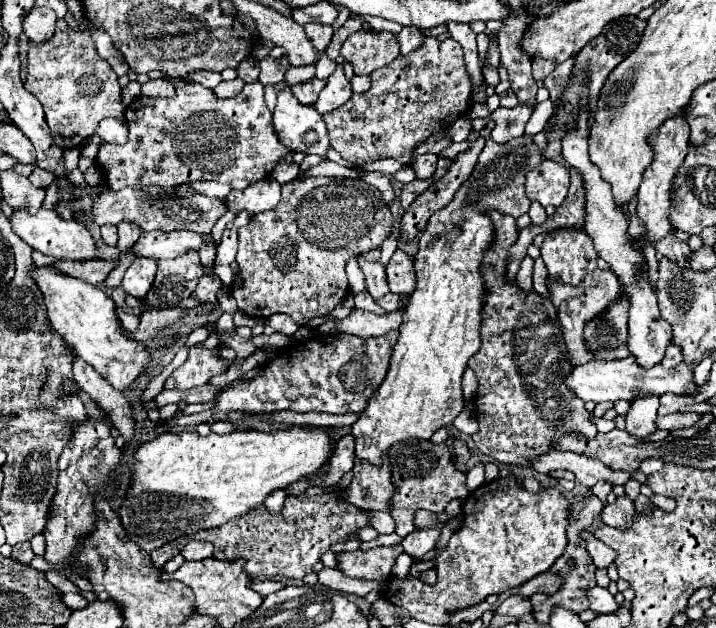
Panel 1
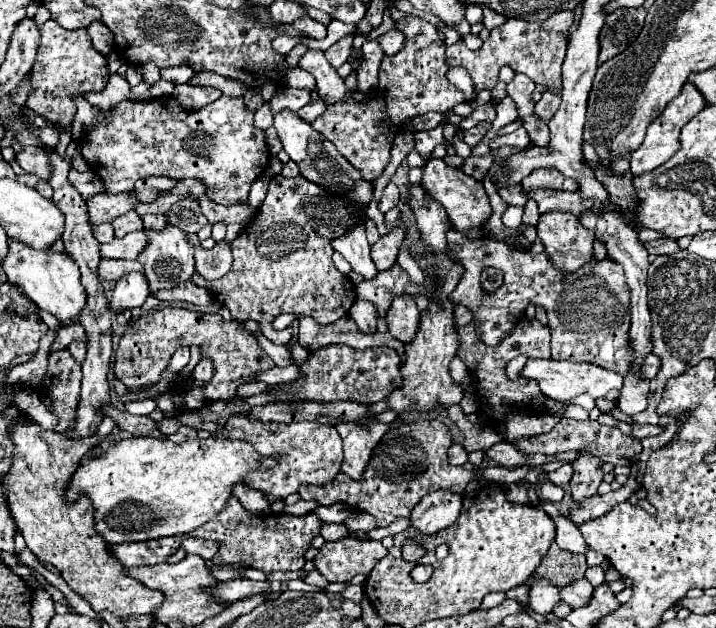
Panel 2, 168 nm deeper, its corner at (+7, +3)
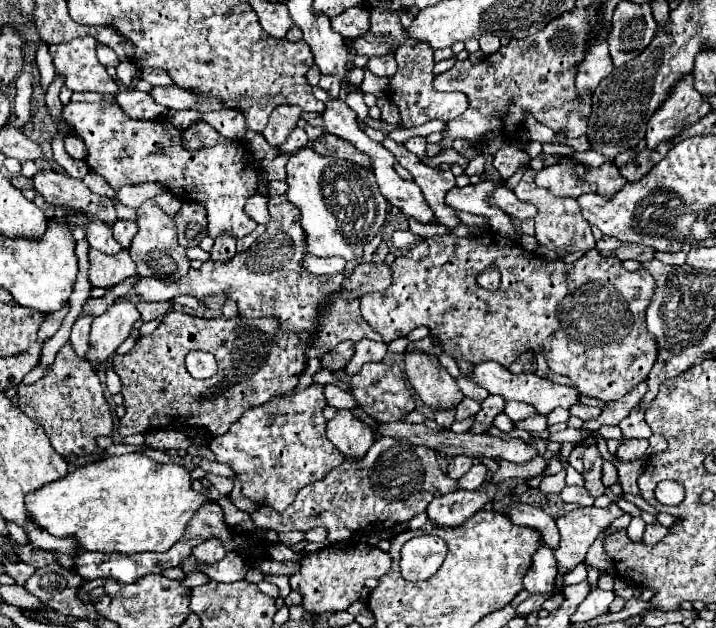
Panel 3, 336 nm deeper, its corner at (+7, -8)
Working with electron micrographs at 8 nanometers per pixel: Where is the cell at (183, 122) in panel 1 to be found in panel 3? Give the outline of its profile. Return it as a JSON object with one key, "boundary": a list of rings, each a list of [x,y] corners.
{"boundary":[[[69,102],[67,106],[63,106],[63,120],[85,142],[89,150],[87,154],[89,168],[95,170],[99,176],[103,176],[115,192],[125,184],[135,186],[143,182],[161,182],[175,196],[183,200],[195,200],[205,206],[207,216],[209,216],[209,236],[211,238],[217,238],[221,234],[243,238],[251,230],[255,230],[257,224],[243,212],[243,206],[245,206],[245,200],[253,196],[257,190],[257,174],[261,170],[261,164],[251,158],[251,154],[241,142],[227,144],[225,138],[221,138],[211,148],[201,148],[201,150],[191,152],[183,148],[181,132],[175,130],[165,118],[163,120],[133,120],[119,108],[117,102],[99,102],[99,104]]]}

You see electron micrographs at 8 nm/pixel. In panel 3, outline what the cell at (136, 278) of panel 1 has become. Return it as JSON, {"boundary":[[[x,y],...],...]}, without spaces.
{"boundary":[[[117,300],[105,314],[97,316],[91,324],[89,350],[85,356],[87,362],[107,362],[115,354],[119,344],[129,338],[129,332],[137,320],[139,312],[129,300]]]}

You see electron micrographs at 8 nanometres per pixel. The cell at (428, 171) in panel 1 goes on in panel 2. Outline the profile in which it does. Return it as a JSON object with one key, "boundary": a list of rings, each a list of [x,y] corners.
{"boundary":[[[435,127],[431,131],[417,131],[415,133],[415,149],[421,153],[421,157],[429,159],[431,151],[435,145],[439,145],[443,141],[443,131],[441,127]]]}

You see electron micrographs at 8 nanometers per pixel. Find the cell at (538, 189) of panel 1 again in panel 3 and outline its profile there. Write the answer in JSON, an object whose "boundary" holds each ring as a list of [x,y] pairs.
{"boundary":[[[567,164],[545,166],[535,176],[535,184],[551,190],[555,196],[581,196],[585,192],[595,192],[595,184],[583,184],[579,176],[575,176],[575,168],[567,168]]]}

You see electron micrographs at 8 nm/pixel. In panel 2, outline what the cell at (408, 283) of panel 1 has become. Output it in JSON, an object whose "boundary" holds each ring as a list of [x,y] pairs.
{"boundary":[[[395,297],[385,319],[393,337],[397,337],[399,341],[411,341],[419,323],[419,309],[415,305],[415,297]]]}

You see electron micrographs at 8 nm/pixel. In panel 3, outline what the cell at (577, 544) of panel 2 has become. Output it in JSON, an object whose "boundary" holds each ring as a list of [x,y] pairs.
{"boundary":[[[517,502],[509,508],[505,508],[505,514],[511,518],[513,524],[537,530],[541,534],[541,540],[545,544],[549,544],[553,550],[559,546],[559,532],[557,532],[555,520],[543,508],[535,508],[531,504]]]}

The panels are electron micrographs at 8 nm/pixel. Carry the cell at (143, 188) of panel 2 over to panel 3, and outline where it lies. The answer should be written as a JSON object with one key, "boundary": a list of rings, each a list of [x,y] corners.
{"boundary":[[[39,172],[33,176],[35,190],[53,206],[69,206],[105,224],[115,222],[113,198],[93,194],[81,180],[57,172]]]}

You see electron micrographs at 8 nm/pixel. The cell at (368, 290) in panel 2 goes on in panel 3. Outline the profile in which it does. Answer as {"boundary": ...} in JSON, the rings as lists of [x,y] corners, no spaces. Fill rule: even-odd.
{"boundary":[[[483,232],[465,238],[445,234],[415,244],[407,254],[395,258],[391,270],[391,286],[385,292],[367,294],[361,300],[363,318],[383,336],[385,344],[407,336],[417,326],[427,326],[445,354],[473,364],[495,360],[509,368],[523,352],[545,352],[551,372],[571,378],[581,394],[603,402],[619,400],[643,382],[659,354],[655,338],[645,326],[645,310],[655,294],[653,276],[645,268],[627,272],[617,256],[603,258],[595,248],[575,264],[565,264],[561,260],[543,262],[535,254],[523,250],[515,240],[501,238],[499,234]],[[489,264],[495,264],[501,272],[501,288],[493,292],[477,284],[477,276]]]}

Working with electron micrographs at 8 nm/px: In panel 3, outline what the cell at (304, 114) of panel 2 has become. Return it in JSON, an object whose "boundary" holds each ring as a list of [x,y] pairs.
{"boundary":[[[295,128],[289,138],[279,146],[281,152],[295,152],[295,150],[301,150],[303,146],[307,144],[307,134],[303,128]]]}

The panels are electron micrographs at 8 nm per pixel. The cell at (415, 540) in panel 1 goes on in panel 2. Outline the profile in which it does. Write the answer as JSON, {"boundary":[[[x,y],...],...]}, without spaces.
{"boundary":[[[451,491],[429,493],[411,511],[411,527],[421,535],[433,535],[455,523],[461,513],[461,497]]]}

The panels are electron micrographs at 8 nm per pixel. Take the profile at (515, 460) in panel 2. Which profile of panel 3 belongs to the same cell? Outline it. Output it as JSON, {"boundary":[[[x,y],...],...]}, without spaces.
{"boundary":[[[481,462],[475,464],[465,476],[457,480],[459,488],[465,488],[465,490],[477,490],[483,482],[485,482],[485,466]]]}

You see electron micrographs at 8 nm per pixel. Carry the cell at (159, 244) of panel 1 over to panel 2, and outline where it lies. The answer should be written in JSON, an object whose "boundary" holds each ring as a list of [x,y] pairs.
{"boundary":[[[135,231],[129,233],[127,237],[113,239],[111,243],[101,245],[101,257],[109,259],[137,259],[137,255],[147,247],[147,233]]]}

